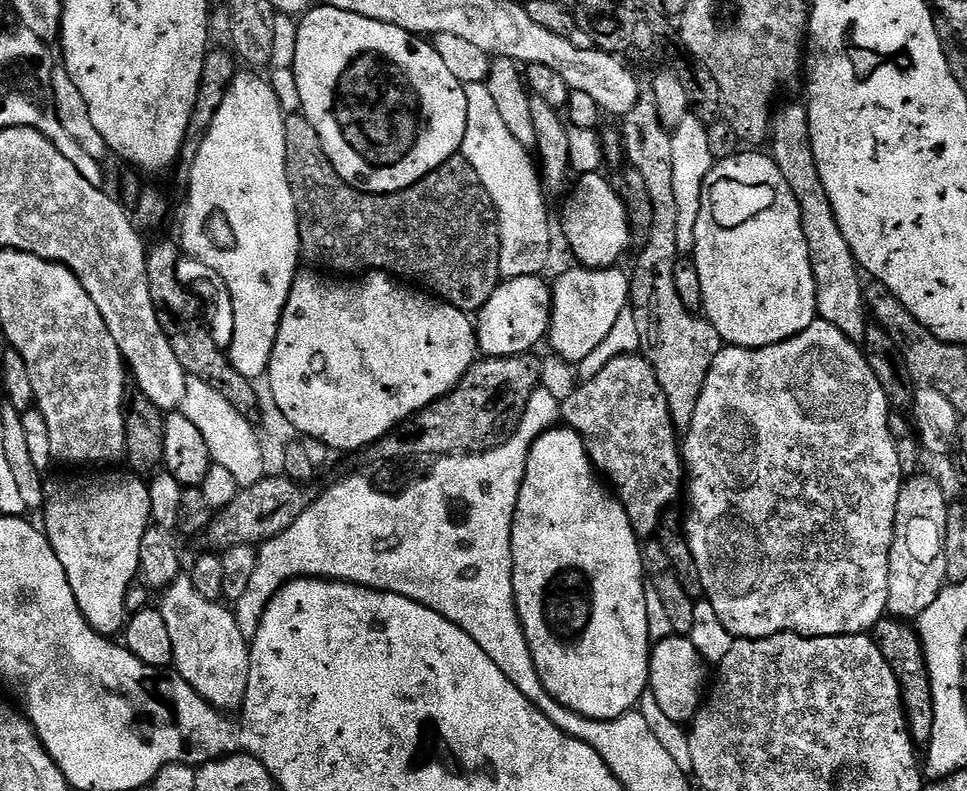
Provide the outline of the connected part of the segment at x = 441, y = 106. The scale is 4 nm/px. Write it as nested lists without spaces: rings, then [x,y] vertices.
[[[312,6],[299,17],[297,30],[297,58],[294,67],[296,74],[296,96],[300,99],[302,114],[318,130],[318,138],[322,138],[322,146],[340,177],[352,188],[360,192],[400,192],[404,188],[414,186],[426,174],[435,172],[442,162],[457,155],[464,147],[466,138],[466,90],[458,79],[450,74],[450,69],[438,54],[432,42],[413,32],[402,30],[398,26],[390,26],[386,22],[378,22],[374,18],[362,18],[362,14],[350,14],[346,10]]]

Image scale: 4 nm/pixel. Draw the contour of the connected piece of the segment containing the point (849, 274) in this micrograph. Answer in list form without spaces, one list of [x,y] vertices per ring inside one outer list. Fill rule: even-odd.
[[[803,103],[788,104],[781,112],[779,109],[773,115],[771,144],[770,155],[773,162],[778,166],[778,170],[782,170],[786,186],[794,190],[794,198],[798,198],[806,246],[810,250],[810,266],[816,283],[816,310],[819,319],[838,326],[838,330],[842,330],[846,338],[863,341],[866,330],[870,327],[870,320],[866,315],[864,302],[865,285],[860,284],[862,269],[838,226],[838,218],[834,218],[834,206],[830,206],[830,198],[826,198],[826,186],[822,186],[822,178],[814,162],[808,109]]]

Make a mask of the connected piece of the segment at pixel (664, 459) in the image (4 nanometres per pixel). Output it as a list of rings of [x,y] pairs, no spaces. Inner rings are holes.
[[[643,355],[619,356],[614,358],[594,378],[583,381],[560,405],[563,423],[576,431],[592,459],[597,473],[608,475],[607,483],[614,489],[614,495],[626,510],[630,526],[636,535],[652,538],[659,533],[660,520],[673,507],[676,499],[681,499],[682,485],[686,480],[686,469],[682,463],[682,448],[678,443],[678,429],[672,422],[670,406],[658,378]]]

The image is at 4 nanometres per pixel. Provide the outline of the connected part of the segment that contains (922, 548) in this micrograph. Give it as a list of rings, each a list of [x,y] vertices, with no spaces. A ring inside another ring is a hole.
[[[917,474],[905,479],[898,494],[898,510],[894,538],[890,550],[890,586],[888,587],[889,617],[900,621],[915,622],[920,615],[934,603],[940,591],[946,586],[946,558],[944,557],[944,539],[948,529],[948,509],[950,501],[944,497],[944,488],[932,476]]]

